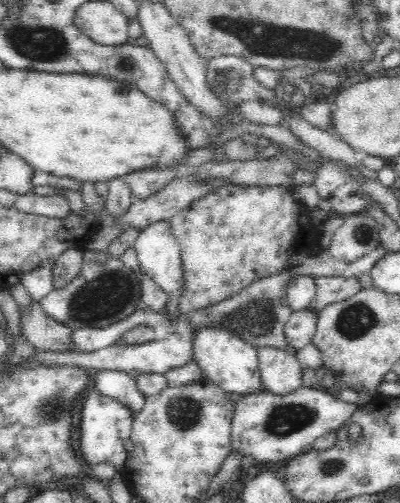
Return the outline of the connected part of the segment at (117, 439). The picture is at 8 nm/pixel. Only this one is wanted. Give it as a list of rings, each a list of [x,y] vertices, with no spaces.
[[[91,389],[82,402],[80,408],[80,424],[78,424],[78,450],[82,454],[82,459],[86,464],[104,464],[108,463],[113,466],[116,471],[126,468],[128,462],[126,448],[124,442],[131,437],[133,431],[133,423],[135,420],[135,413],[126,405],[104,396],[96,389]]]

